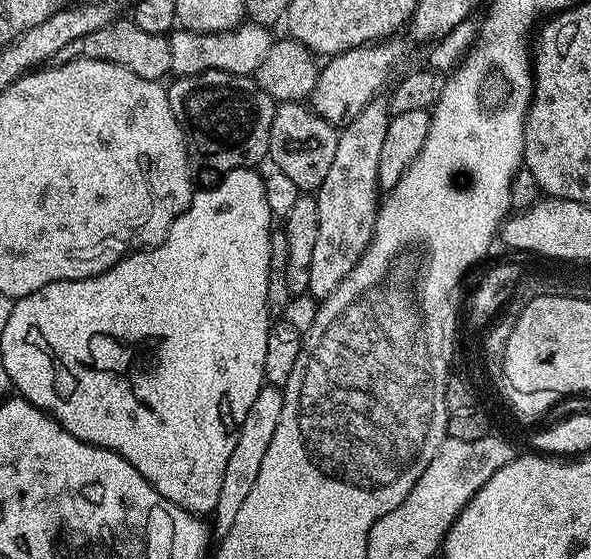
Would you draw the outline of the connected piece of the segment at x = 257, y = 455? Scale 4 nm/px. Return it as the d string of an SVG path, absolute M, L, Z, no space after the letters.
M264 384L252 402L244 418L244 424L238 433L236 445L232 448L231 459L224 470L224 481L220 484L220 496L216 496L216 508L212 515L212 530L215 535L221 536L232 528L239 509L244 505L244 499L249 496L252 487L260 472L261 461L268 452L272 437L276 434L276 424L280 424L280 412L284 408L284 396L277 386Z

